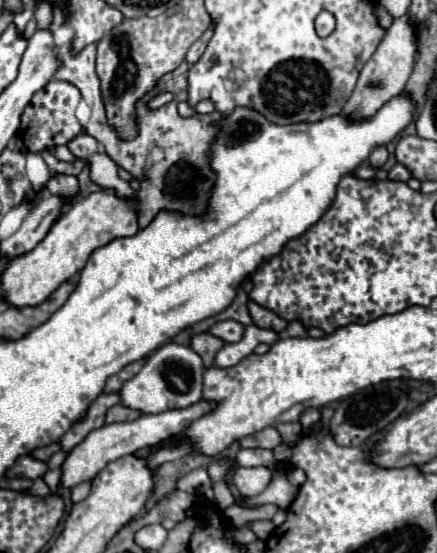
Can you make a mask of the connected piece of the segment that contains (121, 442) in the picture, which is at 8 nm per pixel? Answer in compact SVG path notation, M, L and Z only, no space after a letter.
M196 402L194 406L186 408L186 410L168 410L168 412L162 412L162 414L152 414L152 416L140 416L138 420L134 422L120 422L120 424L108 424L108 426L102 426L98 430L92 430L78 446L74 446L74 450L68 452L64 464L62 464L62 478L60 478L60 484L64 488L74 488L76 484L80 482L90 482L108 462L112 460L118 460L122 456L128 456L128 454L134 454L136 450L140 448L146 448L146 446L152 446L152 444L158 444L170 436L176 436L178 432L182 432L192 420L200 418L202 414L206 414L208 410L212 410L214 404L212 402Z

